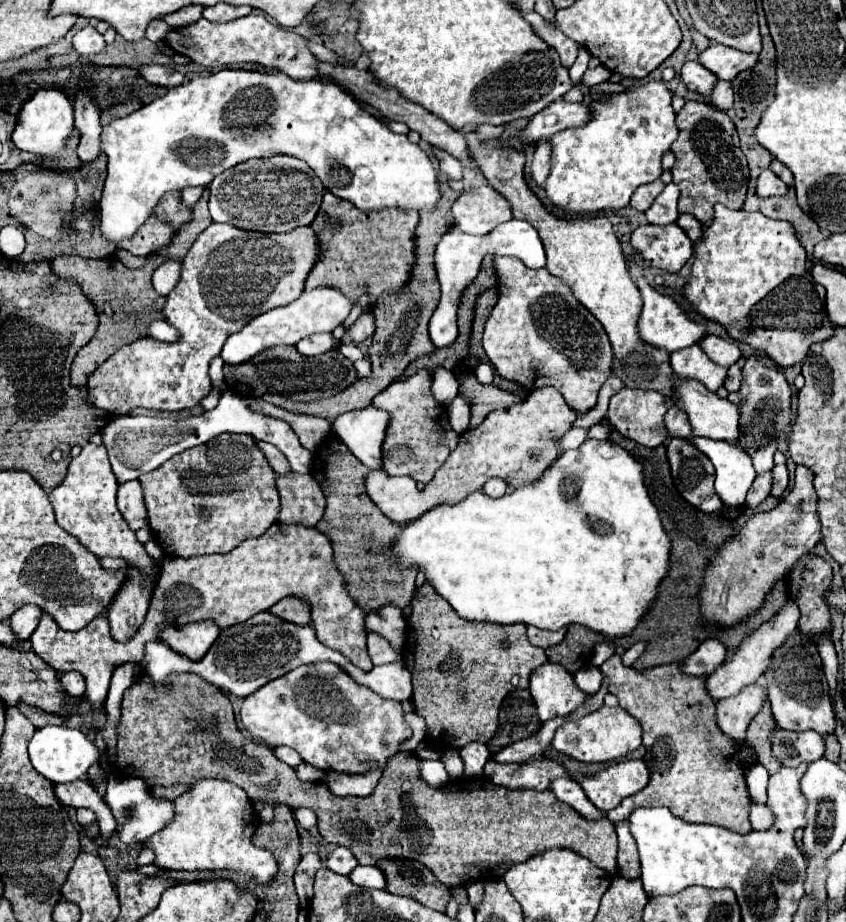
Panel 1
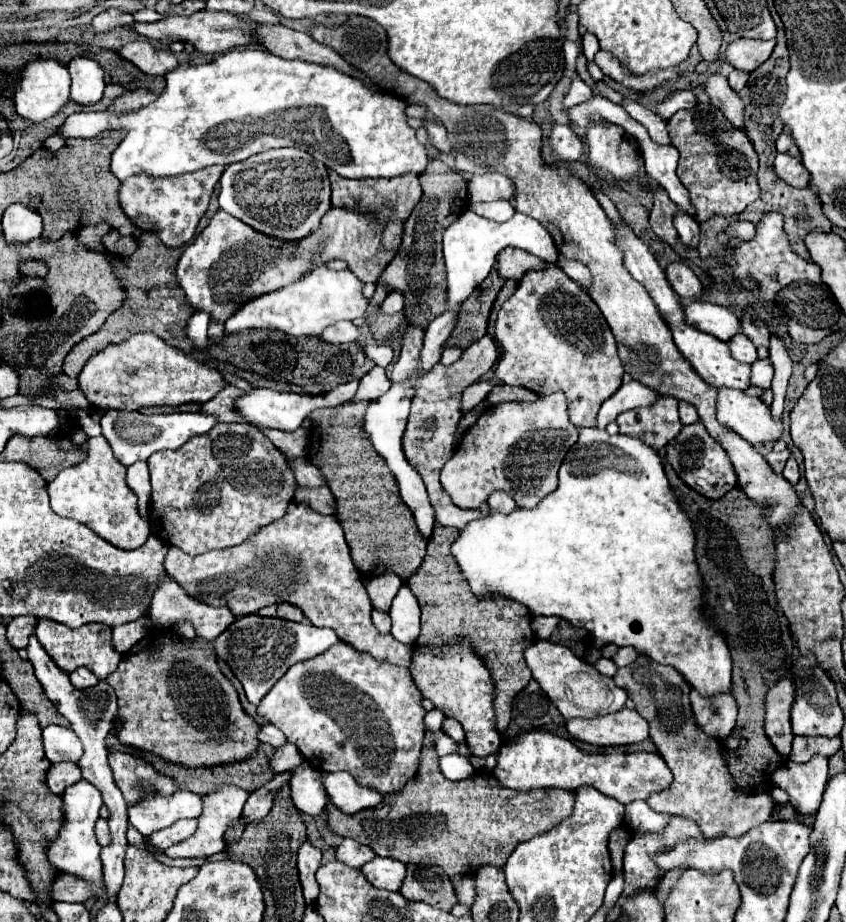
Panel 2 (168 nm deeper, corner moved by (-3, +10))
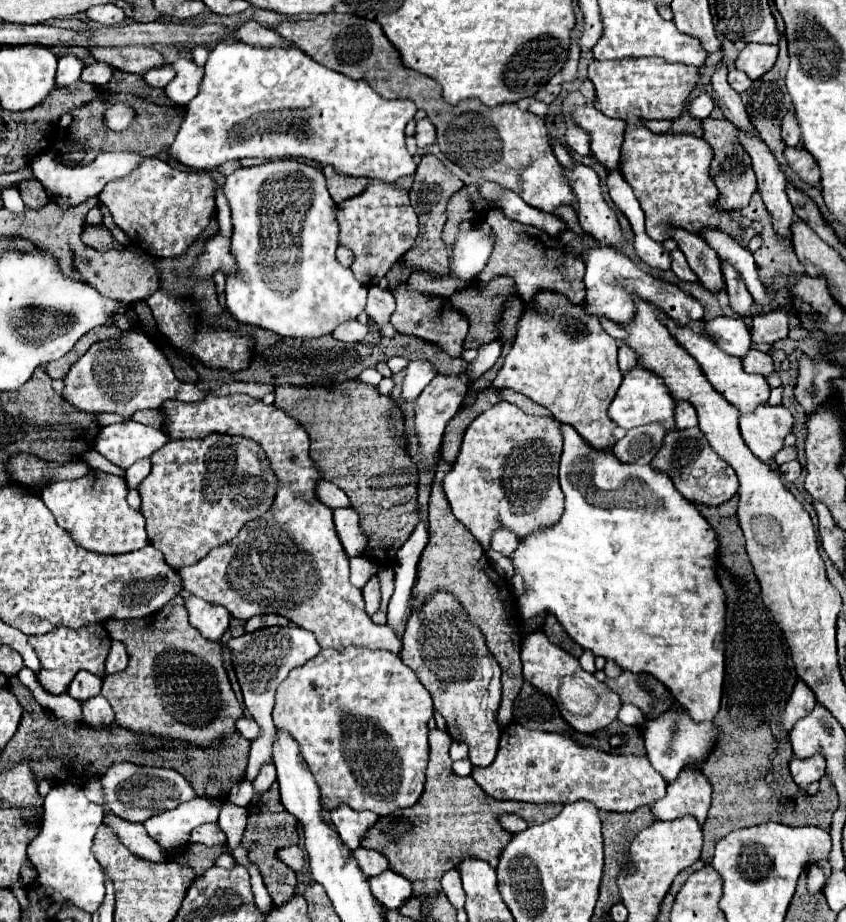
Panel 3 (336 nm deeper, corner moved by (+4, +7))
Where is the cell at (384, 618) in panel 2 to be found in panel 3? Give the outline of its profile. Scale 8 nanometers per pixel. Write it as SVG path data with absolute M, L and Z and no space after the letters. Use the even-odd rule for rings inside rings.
M378 574L372 576L372 580L364 586L362 594L364 594L364 600L366 600L366 612L372 616L380 608L380 580L378 580Z

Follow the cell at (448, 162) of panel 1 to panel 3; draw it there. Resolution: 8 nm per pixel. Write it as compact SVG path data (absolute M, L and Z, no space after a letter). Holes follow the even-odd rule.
M428 118L416 122L416 134L414 134L414 138L416 138L416 142L418 142L420 148L428 148L428 146L432 146L436 142L436 128L430 124Z

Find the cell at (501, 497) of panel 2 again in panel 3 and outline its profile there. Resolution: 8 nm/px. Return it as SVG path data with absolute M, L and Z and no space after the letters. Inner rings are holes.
M504 528L498 530L498 532L494 534L494 538L492 538L492 548L494 548L496 552L500 552L502 556L506 556L506 558L510 558L510 554L514 552L516 546L518 546L516 536L514 536L512 532L506 532Z

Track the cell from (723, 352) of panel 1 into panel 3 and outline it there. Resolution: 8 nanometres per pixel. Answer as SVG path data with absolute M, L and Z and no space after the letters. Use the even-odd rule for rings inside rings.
M750 350L746 358L742 358L744 362L744 370L748 374L760 374L760 376L770 376L774 370L774 362L770 358L770 354L764 354L760 350Z

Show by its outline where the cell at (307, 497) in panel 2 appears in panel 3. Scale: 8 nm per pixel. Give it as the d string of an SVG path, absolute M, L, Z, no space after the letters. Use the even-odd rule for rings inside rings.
M354 508L334 510L334 524L340 536L340 542L350 558L362 556L368 546L368 538L360 528L360 516Z

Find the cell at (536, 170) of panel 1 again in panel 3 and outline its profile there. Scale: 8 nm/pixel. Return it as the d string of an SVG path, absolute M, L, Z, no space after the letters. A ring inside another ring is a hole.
M572 126L566 132L566 144L568 148L572 148L576 154L580 156L588 156L590 154L590 132L580 128L580 126Z

